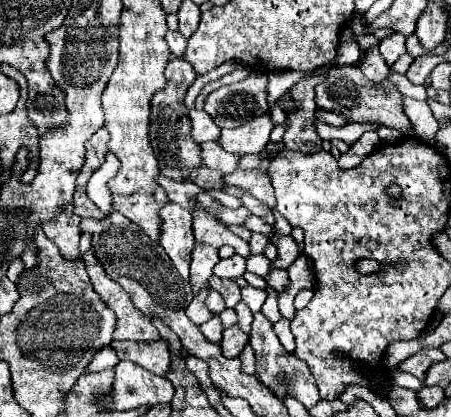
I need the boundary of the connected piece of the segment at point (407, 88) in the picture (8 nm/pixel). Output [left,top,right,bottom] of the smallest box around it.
[388,67,426,101]

